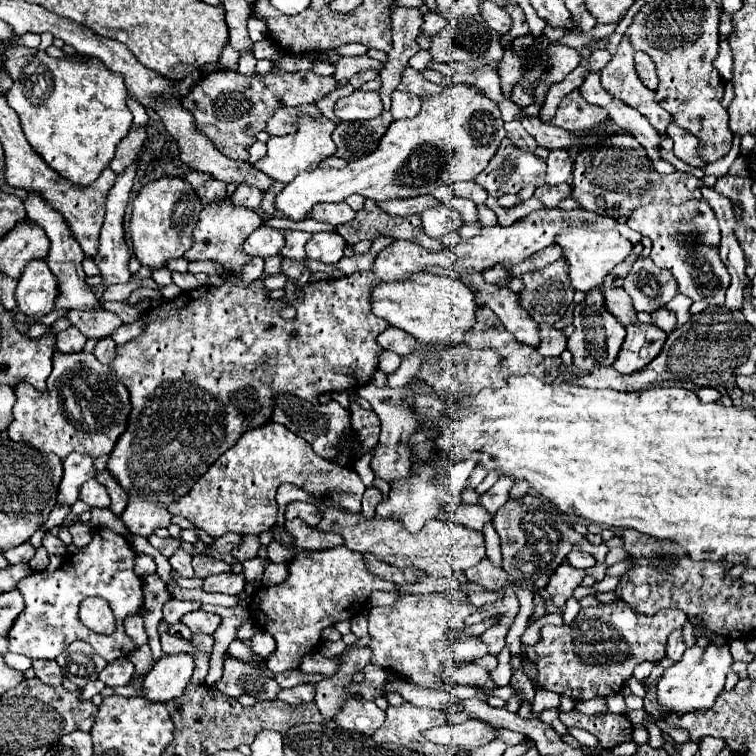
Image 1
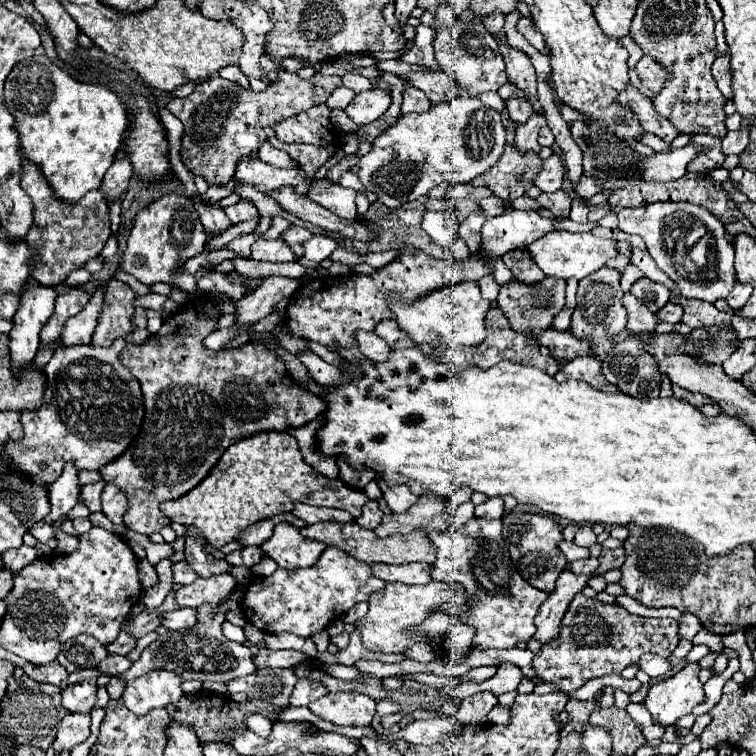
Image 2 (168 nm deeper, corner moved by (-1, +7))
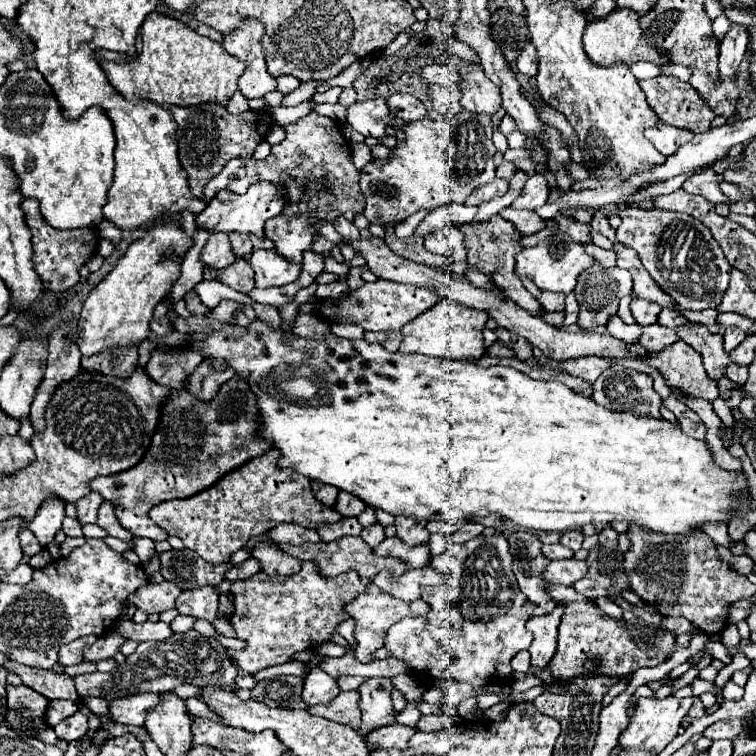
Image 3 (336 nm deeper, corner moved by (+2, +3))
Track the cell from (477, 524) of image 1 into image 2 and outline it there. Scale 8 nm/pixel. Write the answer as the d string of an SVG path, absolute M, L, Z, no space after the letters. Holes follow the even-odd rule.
M471 518L455 532L433 532L437 562L433 564L433 580L463 584L467 590L467 604L473 604L471 616L465 614L467 606L439 606L439 610L457 614L455 622L465 622L475 628L475 648L513 648L517 642L527 642L535 634L533 618L545 602L547 592L523 582L519 572L507 558L505 540L501 536L501 520Z

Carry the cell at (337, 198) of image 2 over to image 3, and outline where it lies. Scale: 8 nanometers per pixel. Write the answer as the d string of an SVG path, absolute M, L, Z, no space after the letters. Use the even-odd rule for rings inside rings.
M336 218L334 228L336 228L336 232L338 232L344 240L348 240L348 242L360 240L360 230L358 230L352 222L348 222L346 218Z

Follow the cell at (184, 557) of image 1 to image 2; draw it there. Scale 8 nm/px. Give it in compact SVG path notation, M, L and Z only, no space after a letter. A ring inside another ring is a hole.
M185 560L173 564L173 582L175 582L175 584L191 584L191 582L195 582L197 578L199 578L199 576L195 574L195 570L191 570L191 566L189 566Z

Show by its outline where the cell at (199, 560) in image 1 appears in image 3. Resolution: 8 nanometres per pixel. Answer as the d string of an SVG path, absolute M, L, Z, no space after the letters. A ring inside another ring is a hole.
M168 550L160 554L160 574L164 580L178 584L182 590L196 590L202 586L218 586L224 578L224 572L234 564L226 562L212 566L202 562L202 558L192 550Z

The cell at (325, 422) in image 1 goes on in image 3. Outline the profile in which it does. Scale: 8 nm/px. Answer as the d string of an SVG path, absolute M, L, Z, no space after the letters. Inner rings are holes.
M312 482L312 492L316 500L324 506L334 506L338 498L338 490L334 486L320 486L320 482Z

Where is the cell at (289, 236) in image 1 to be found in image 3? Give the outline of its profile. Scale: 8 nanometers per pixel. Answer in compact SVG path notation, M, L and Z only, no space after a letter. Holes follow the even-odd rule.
M310 110L310 114L306 114L298 122L284 126L284 130L284 142L272 146L268 158L256 160L248 156L230 160L224 170L204 186L204 202L212 202L212 198L220 190L244 194L248 190L248 180L280 182L286 189L290 202L280 215L266 222L264 232L276 244L280 256L294 264L300 264L302 252L312 248L312 240L316 240L318 232L318 228L308 220L314 217L333 223L338 216L344 216L352 222L354 216L364 210L365 198L360 194L360 172L352 164L352 152L348 148L350 144L332 118L320 116L316 110Z

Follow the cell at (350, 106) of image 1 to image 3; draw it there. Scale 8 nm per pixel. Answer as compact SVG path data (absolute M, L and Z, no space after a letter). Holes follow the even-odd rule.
M384 98L356 102L348 106L348 122L356 132L374 138L382 138L386 134L386 128L392 124L390 110Z

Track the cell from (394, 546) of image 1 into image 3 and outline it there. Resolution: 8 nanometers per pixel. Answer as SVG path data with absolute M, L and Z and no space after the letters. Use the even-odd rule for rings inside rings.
M342 538L340 542L320 542L320 544L302 544L302 546L286 546L280 548L284 550L288 556L298 558L302 562L312 560L318 566L318 574L324 578L332 578L332 576L340 576L342 572L354 570L360 576L364 576L362 580L372 580L368 576L376 576L380 570L390 570L390 574L396 578L400 574L404 574L404 566L400 566L400 562L396 562L394 558L376 558L376 554L372 552L372 548L362 540L362 538Z

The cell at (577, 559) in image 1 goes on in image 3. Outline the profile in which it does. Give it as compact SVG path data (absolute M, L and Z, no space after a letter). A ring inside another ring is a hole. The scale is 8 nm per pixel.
M550 544L550 546L544 546L542 548L542 554L552 560L552 558L572 558L572 550L562 546L562 544Z

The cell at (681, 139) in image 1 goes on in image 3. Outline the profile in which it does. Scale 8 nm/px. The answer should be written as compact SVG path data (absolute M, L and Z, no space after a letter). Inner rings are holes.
M704 168L700 174L690 176L684 182L684 190L690 192L690 194L704 196L712 204L734 204L734 200L730 200L726 194L722 194L718 184L720 182L718 182L718 176L714 174L714 170L712 168Z

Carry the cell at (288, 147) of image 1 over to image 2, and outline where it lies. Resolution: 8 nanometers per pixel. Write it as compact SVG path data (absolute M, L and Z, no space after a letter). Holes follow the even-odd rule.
M243 158L239 162L235 178L253 184L259 192L273 190L279 186L293 186L297 192L307 192L311 186L311 178L299 166L277 168L253 158Z

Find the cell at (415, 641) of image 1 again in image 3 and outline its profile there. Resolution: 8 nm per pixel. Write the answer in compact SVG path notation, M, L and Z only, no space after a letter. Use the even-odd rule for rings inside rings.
M368 582L366 592L362 592L358 598L354 598L352 602L348 602L344 606L344 610L348 610L350 618L356 622L356 640L358 640L358 648L354 650L354 656L360 662L370 662L370 656L384 646L384 636L388 632L388 628L406 618L406 616L424 616L424 608L428 608L428 604L424 600L420 602L400 602L398 598L392 598L390 594L384 594L378 586L374 586L372 582Z

